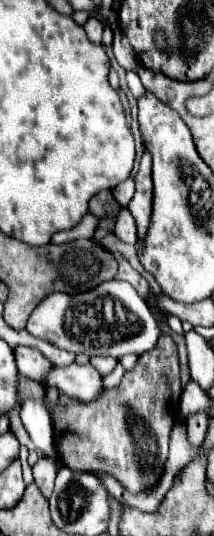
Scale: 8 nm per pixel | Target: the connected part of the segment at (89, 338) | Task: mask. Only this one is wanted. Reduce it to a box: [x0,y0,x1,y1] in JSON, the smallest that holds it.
[25,281,161,359]

